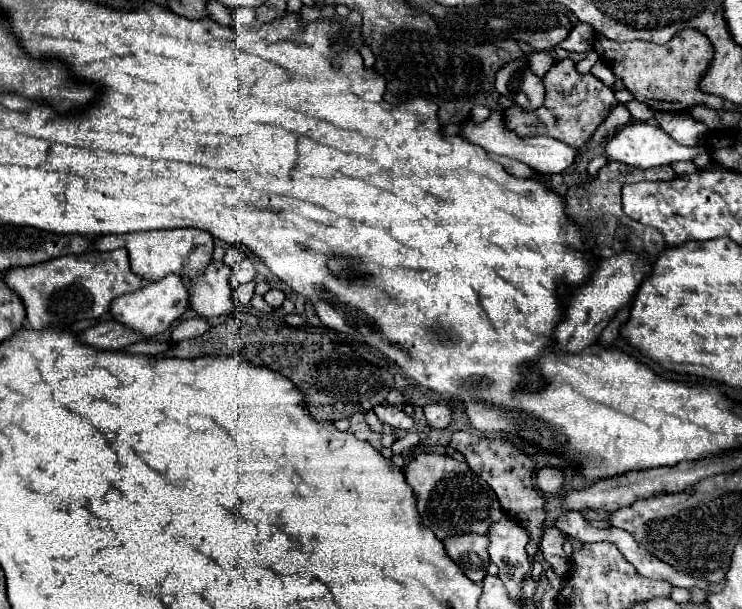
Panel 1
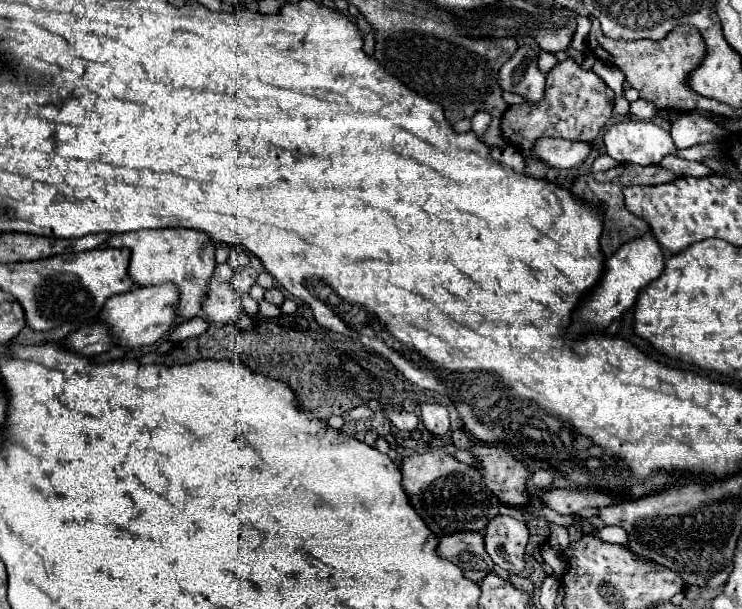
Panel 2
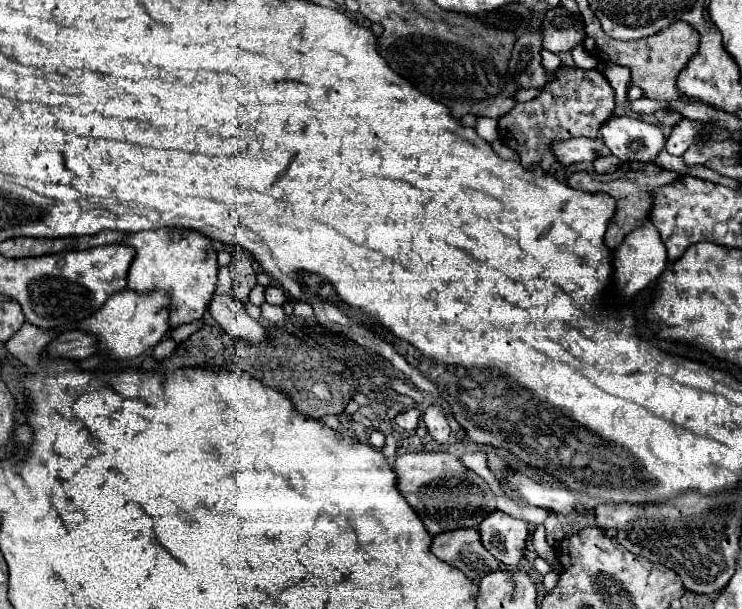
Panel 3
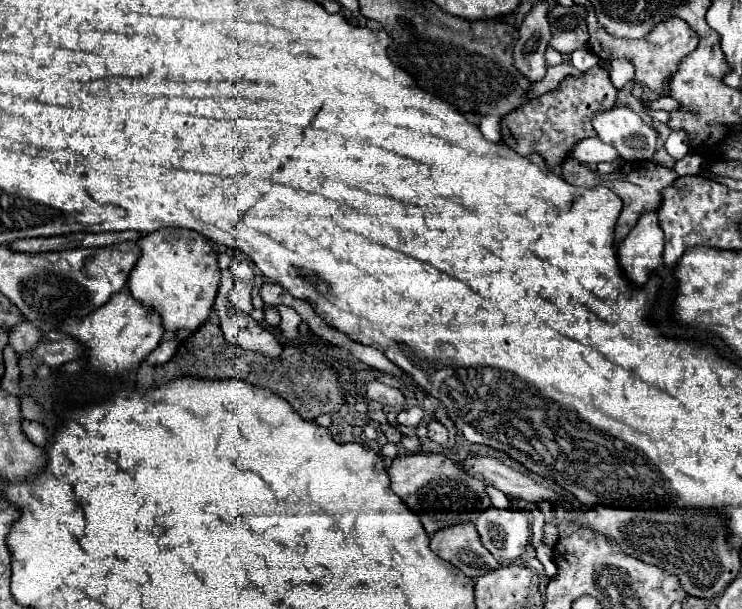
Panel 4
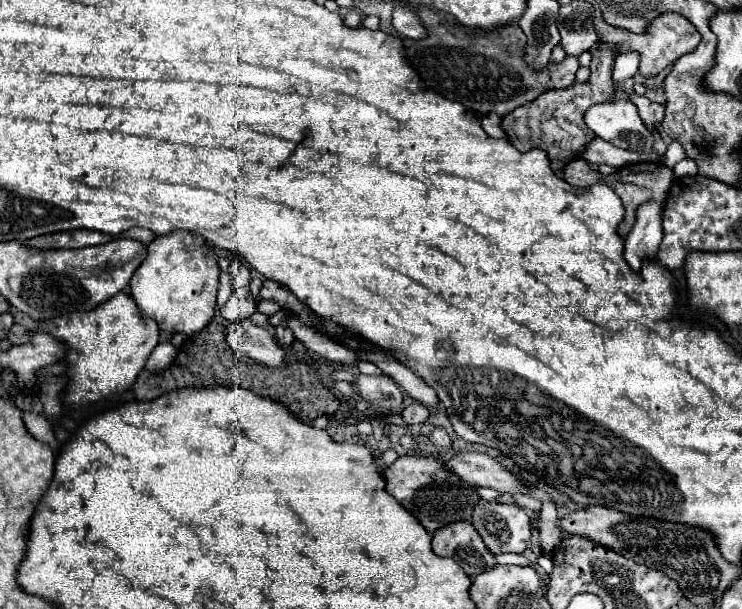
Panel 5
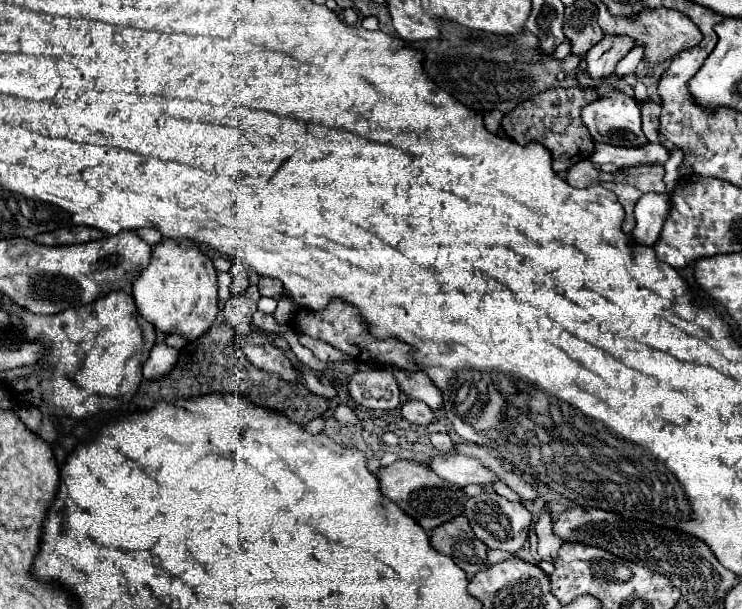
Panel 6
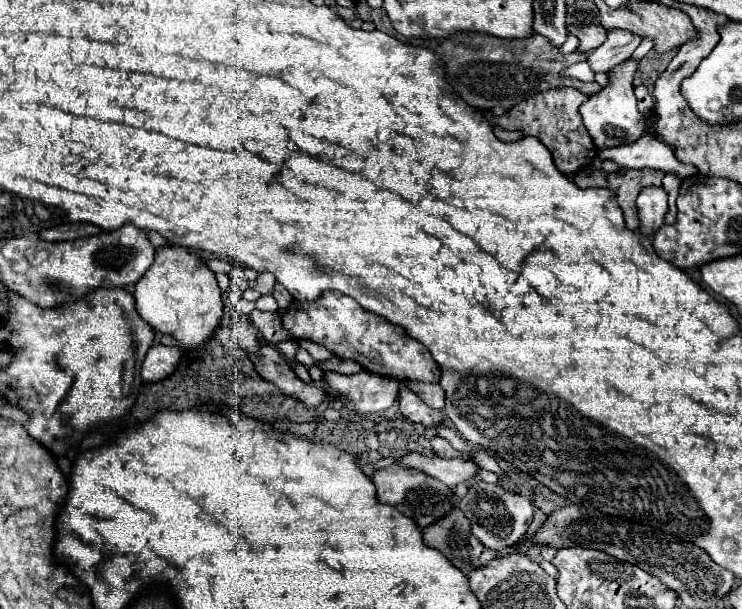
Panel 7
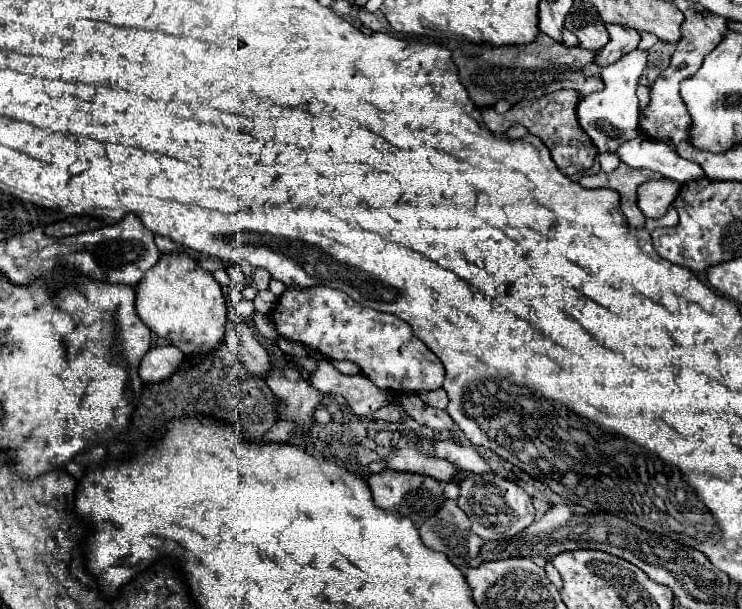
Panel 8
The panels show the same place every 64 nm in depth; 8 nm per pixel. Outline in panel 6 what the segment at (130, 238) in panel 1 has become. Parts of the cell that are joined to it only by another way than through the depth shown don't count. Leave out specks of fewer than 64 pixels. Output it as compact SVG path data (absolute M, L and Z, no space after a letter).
M162 238L152 246L150 264L132 284L132 296L138 312L158 330L184 334L188 340L208 330L218 314L218 280L212 258L192 240Z

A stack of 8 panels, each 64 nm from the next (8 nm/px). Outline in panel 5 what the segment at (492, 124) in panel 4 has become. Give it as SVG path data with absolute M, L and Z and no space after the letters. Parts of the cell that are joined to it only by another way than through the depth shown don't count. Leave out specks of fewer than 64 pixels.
M488 114L482 118L482 128L490 138L504 138L504 130L500 126L500 116L498 114Z

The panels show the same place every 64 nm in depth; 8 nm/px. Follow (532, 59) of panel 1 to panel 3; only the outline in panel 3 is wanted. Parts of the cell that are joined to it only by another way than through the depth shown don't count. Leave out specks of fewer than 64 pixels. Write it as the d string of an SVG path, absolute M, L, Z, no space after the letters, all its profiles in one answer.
M542 50L542 66L544 66L544 70L550 74L550 72L554 72L554 70L560 66L560 58L558 58L554 52Z

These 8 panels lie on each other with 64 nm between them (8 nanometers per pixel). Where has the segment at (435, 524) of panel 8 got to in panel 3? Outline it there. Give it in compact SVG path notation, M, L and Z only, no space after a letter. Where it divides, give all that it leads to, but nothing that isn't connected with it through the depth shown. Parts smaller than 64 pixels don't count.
M460 528L438 534L432 544L432 554L462 570L472 582L480 582L490 572L498 570L496 558L482 546L480 532L474 528Z

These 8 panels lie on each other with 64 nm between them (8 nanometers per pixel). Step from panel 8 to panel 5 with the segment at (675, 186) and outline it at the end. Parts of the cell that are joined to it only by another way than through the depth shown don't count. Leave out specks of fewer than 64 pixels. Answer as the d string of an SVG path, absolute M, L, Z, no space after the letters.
M646 202L636 212L636 224L624 240L624 260L636 272L640 272L644 260L656 260L658 246L662 242L662 204Z

